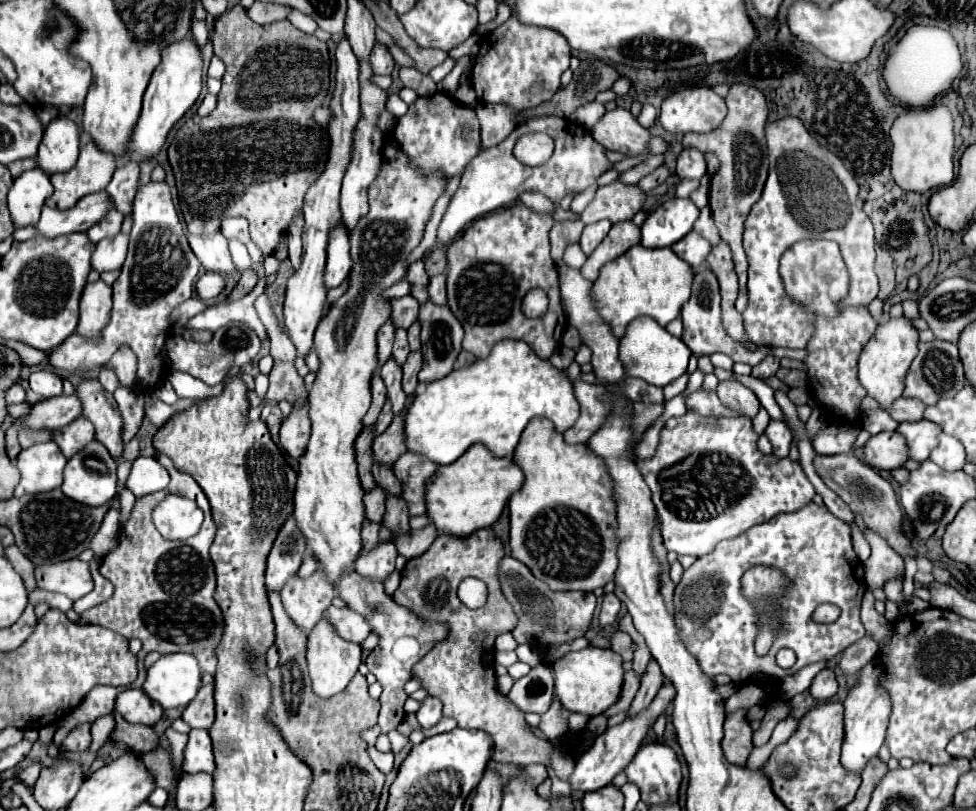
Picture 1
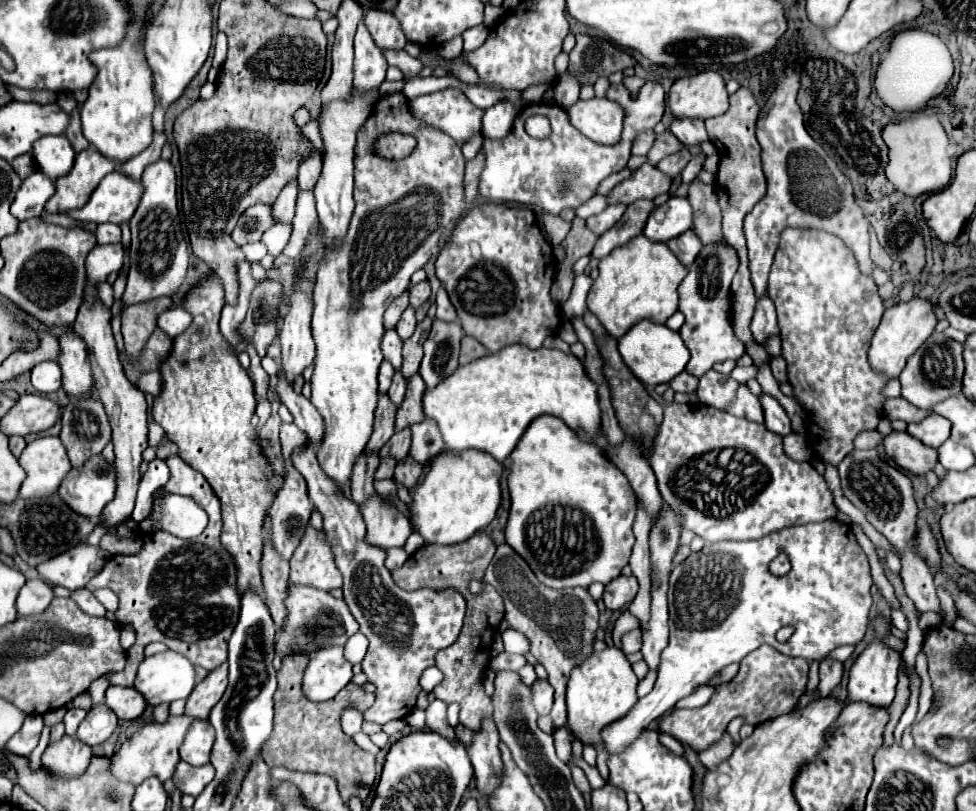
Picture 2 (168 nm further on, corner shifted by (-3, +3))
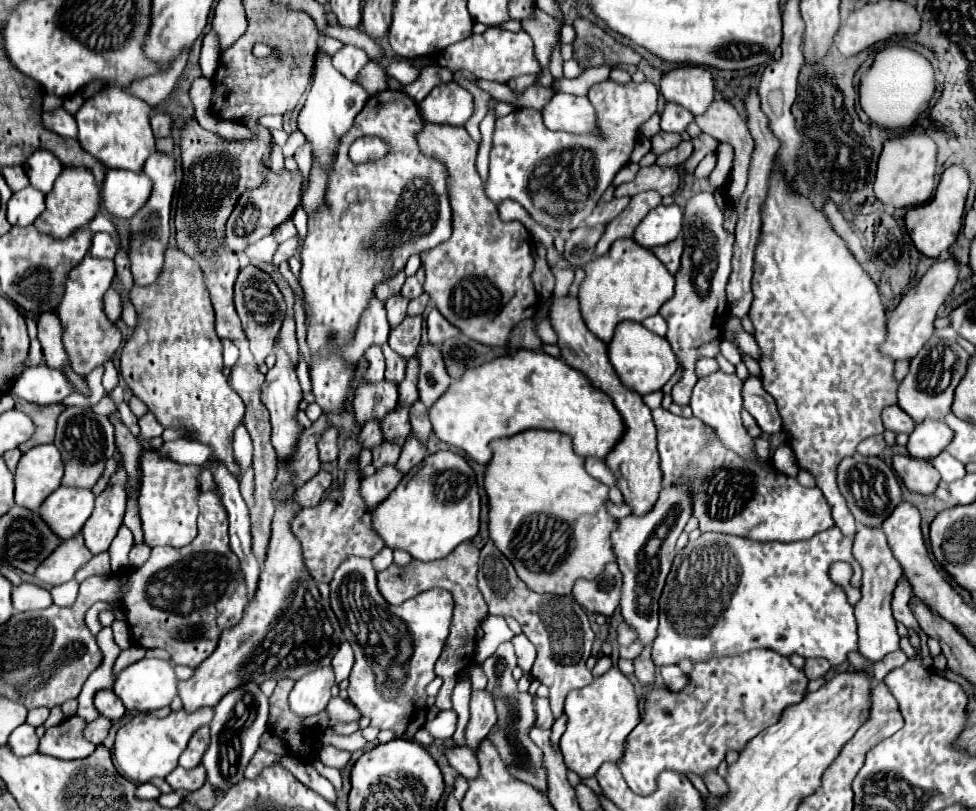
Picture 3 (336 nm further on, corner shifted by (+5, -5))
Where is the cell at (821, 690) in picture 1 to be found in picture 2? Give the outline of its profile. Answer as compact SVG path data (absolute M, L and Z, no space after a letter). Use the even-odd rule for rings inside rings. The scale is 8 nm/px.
M824 658L820 662L820 684L818 684L820 696L822 698L830 696L840 680L842 680L842 662L832 660L832 658Z

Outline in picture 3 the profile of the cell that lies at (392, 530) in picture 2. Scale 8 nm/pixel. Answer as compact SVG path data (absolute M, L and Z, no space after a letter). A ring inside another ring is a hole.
M394 466L380 468L380 470L376 470L374 476L364 478L360 484L360 496L362 496L364 504L368 506L368 510L378 508L388 498L388 494L398 486L400 478L402 478L402 474Z

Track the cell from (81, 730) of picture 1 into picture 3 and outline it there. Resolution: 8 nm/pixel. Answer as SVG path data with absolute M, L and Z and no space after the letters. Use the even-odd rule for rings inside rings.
M98 716L96 720L92 720L92 722L86 724L86 728L84 728L84 738L86 738L88 742L92 742L92 744L98 746L98 744L102 744L104 738L108 736L110 726L112 726L112 722L110 722L108 718Z

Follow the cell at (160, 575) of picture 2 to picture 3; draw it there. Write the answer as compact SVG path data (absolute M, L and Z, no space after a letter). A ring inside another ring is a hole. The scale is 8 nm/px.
M200 492L198 508L198 536L184 548L152 548L152 554L142 568L128 568L122 572L124 584L120 592L134 642L142 648L164 648L168 650L174 664L184 664L190 668L198 668L216 650L222 632L242 620L246 606L244 576L240 572L236 554L228 544L228 516L224 512L224 506L216 492Z

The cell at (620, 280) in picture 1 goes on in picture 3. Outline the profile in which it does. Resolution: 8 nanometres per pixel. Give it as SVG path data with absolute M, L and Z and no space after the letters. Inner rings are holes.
M632 238L616 240L604 256L586 264L586 278L580 284L580 310L590 332L606 344L612 340L616 326L624 320L642 322L660 312L660 306L674 296L674 276L664 264Z

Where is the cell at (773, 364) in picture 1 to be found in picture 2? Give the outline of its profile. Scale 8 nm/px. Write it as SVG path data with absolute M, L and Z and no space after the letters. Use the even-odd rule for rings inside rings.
M768 296L758 298L754 316L752 316L752 334L756 338L758 344L764 344L764 340L768 336L778 336L778 326L776 326L776 312L774 312L774 304L770 302Z

